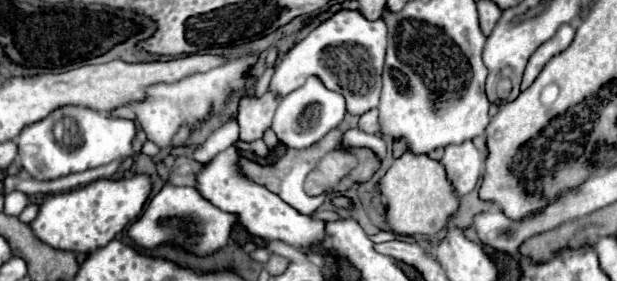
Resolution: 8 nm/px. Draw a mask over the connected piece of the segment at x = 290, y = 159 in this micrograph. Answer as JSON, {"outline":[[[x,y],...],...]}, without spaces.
{"outline":[[[322,138],[306,150],[288,150],[276,164],[262,168],[262,184],[278,194],[300,214],[314,212],[310,208],[310,196],[302,192],[302,178],[316,166],[316,162],[330,150],[330,140]]]}

